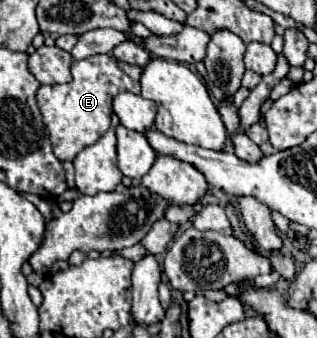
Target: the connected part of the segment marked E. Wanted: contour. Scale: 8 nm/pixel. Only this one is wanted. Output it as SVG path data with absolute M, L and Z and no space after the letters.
M90 55L72 63L72 83L42 85L38 89L38 107L48 129L54 155L60 161L72 161L84 147L94 145L110 127L112 99L120 91L140 91L140 81L130 79L112 55Z

